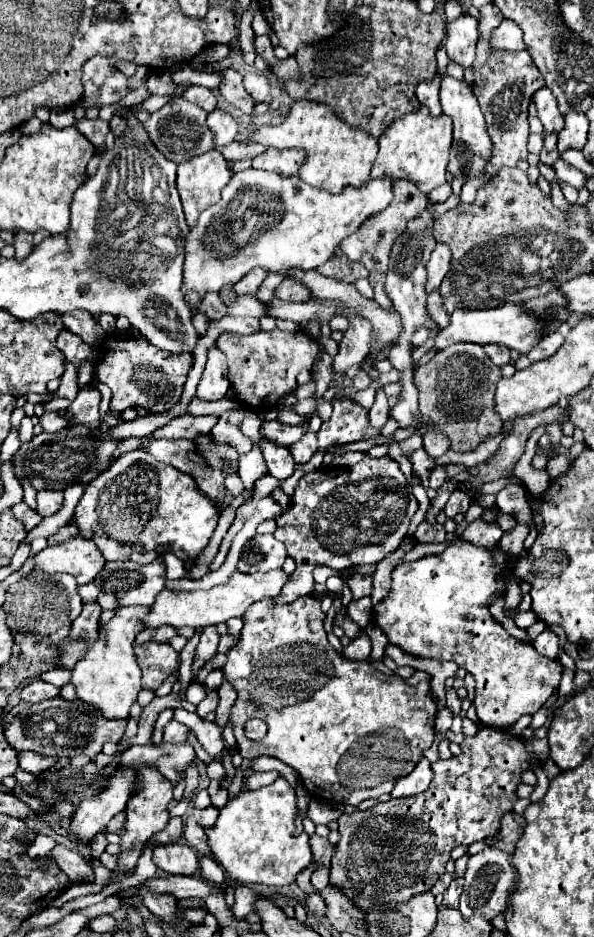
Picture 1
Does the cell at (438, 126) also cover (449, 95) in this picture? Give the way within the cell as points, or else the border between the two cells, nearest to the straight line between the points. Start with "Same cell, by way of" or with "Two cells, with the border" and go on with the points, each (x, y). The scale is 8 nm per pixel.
Two cells, with the border (443, 114), (446, 114), (448, 115), (448, 117), (451, 117), (451, 120), (453, 121), (453, 141), (449, 152), (449, 163), (447, 166), (447, 172)

